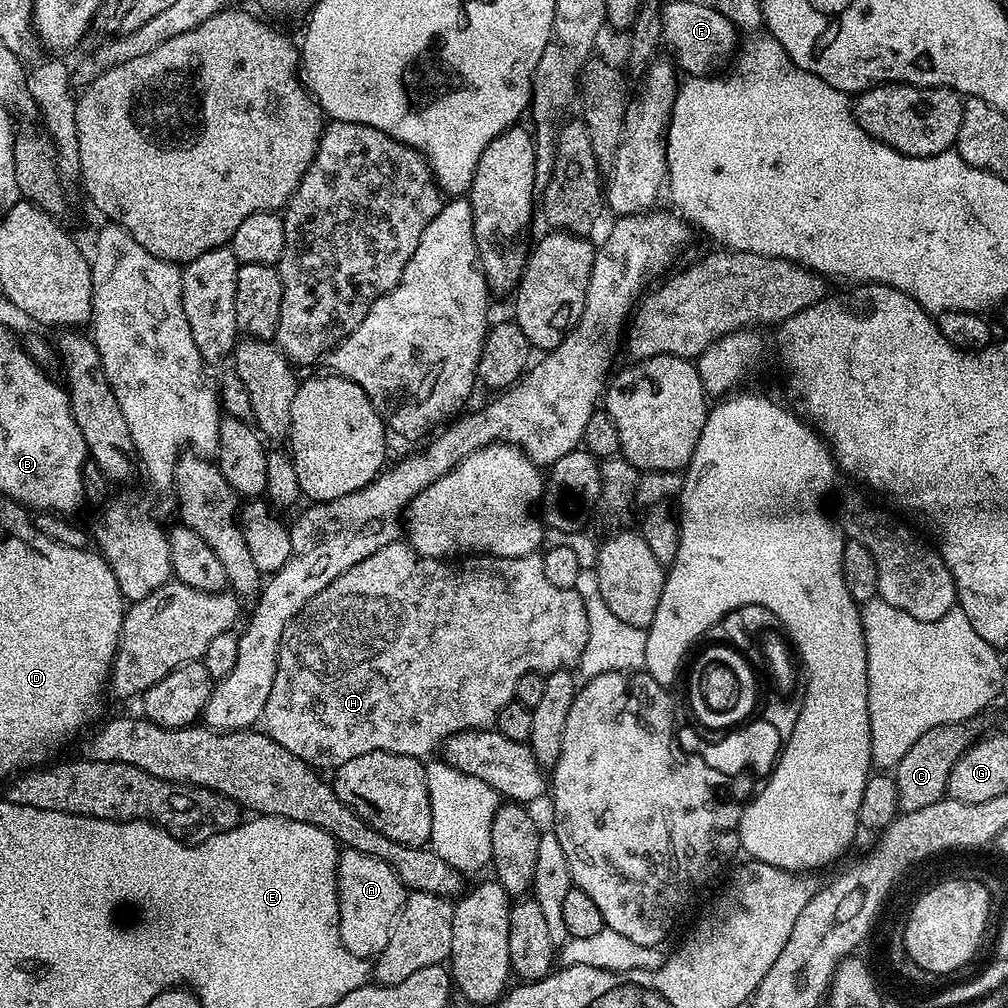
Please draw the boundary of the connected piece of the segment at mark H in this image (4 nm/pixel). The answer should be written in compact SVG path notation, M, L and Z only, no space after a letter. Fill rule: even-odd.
M404 542L382 546L374 554L346 570L326 590L310 598L307 606L284 627L280 639L280 649L276 659L274 686L270 686L270 698L266 698L262 717L263 731L278 746L290 750L302 762L312 765L317 770L335 770L350 758L358 754L371 752L393 752L403 756L425 758L432 751L439 749L443 741L456 732L465 732L471 728L481 730L495 725L496 715L502 706L516 698L518 678L531 672L557 672L560 668L571 669L579 665L580 656L586 649L587 616L586 606L574 588L553 586L542 570L542 555L531 556L481 556L469 555L459 562L449 562L435 556L422 556Z

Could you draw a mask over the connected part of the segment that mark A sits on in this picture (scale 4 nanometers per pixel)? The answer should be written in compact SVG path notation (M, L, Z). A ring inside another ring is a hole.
M353 848L341 851L338 866L339 937L350 954L370 960L389 942L392 927L407 899L407 889L380 858Z

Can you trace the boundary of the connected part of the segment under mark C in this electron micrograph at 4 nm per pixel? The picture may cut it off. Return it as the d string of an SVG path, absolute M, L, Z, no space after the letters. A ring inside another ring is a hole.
M962 723L931 728L922 734L922 738L918 738L918 742L914 742L914 746L910 746L910 750L906 750L902 762L898 762L894 769L900 812L922 810L925 806L934 806L934 802L945 799L950 770L954 770L958 758L974 740L974 736L968 733L968 727L967 723Z

